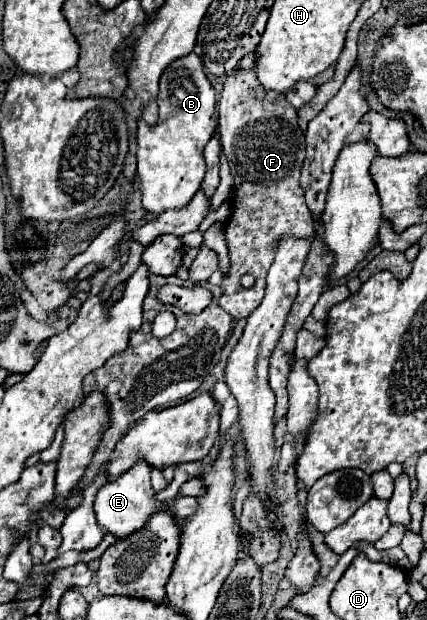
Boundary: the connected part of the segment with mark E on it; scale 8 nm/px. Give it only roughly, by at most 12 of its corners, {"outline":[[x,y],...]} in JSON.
{"outline":[[134,464],[106,482],[96,520],[116,540],[132,536],[162,508],[152,468]]}

